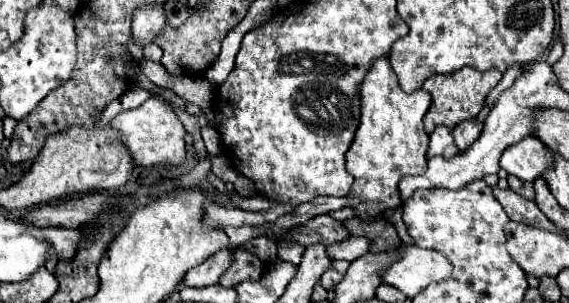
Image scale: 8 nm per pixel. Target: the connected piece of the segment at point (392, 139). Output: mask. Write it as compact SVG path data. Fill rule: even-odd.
M386 57L374 61L370 73L366 75L362 87L360 87L360 101L362 101L362 117L360 127L356 131L356 137L348 149L346 155L346 171L354 177L354 183L345 197L318 196L314 201L308 201L304 205L298 205L294 213L286 213L276 219L272 225L262 227L232 227L224 229L230 237L230 243L242 245L254 237L266 235L272 231L284 231L292 229L296 225L306 223L308 219L341 210L344 207L354 209L356 217L362 221L374 221L380 219L384 209L396 209L402 205L398 183L404 175L422 175L426 171L426 147L428 147L428 135L422 127L422 117L426 115L430 107L430 95L422 89L408 95L400 89L398 79L390 67L390 61Z

